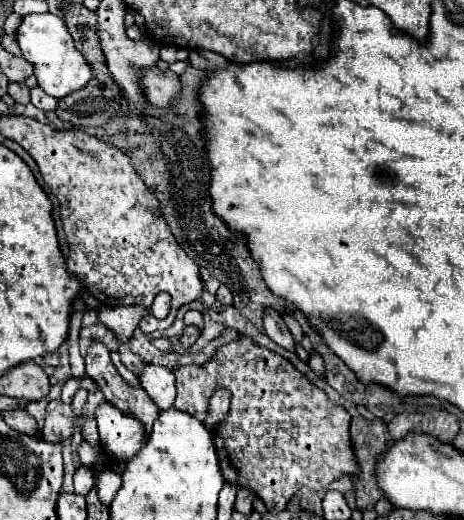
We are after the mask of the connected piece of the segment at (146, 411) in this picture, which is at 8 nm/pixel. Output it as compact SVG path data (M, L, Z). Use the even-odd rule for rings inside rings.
M92 340L86 354L86 374L94 378L110 404L130 414L132 418L142 420L148 428L152 428L152 420L156 420L160 408L152 402L152 398L142 388L130 388L110 360L110 352L106 344L100 340Z

